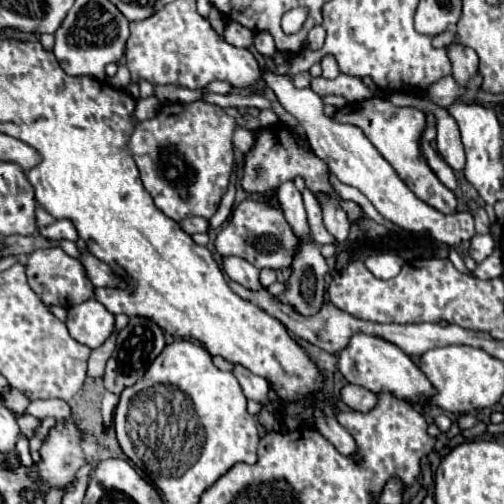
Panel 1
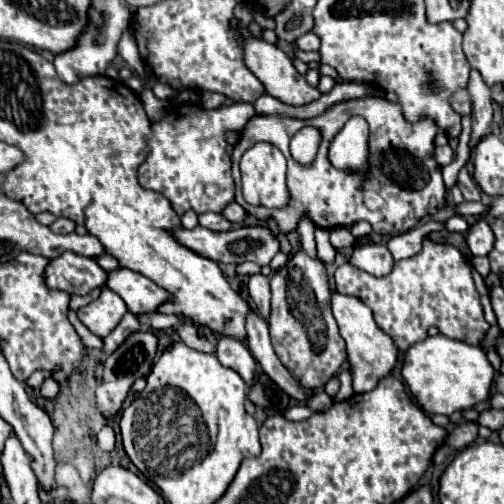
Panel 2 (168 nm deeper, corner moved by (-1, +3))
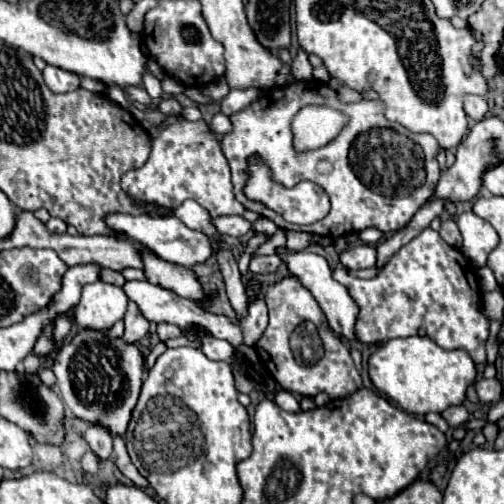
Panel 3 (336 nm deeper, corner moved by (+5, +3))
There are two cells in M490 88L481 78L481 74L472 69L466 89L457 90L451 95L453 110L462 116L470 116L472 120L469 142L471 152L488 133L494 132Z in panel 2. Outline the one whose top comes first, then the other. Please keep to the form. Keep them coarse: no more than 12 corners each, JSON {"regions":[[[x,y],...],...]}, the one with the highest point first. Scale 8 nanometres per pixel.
{"regions":[[[472,69],[466,87],[472,100],[471,152],[494,132],[492,90]],[[467,89],[451,95],[451,106],[462,116],[470,116],[472,100]]]}

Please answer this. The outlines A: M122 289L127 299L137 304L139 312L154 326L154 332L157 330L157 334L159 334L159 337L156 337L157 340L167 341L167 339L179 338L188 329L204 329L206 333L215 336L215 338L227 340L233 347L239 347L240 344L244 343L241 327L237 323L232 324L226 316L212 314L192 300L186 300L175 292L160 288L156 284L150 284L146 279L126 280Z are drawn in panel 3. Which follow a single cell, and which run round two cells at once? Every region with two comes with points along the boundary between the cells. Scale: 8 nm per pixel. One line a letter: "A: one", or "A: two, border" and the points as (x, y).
A: two, border (154, 326), (159, 322), (168, 322), (175, 323), (184, 330)

